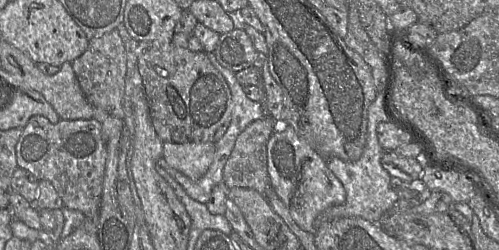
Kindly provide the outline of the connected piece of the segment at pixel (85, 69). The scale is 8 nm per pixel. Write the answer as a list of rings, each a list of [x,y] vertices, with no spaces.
[[[116,29],[89,41],[87,50],[71,62],[81,90],[93,108],[93,118],[102,124],[102,137],[107,142],[123,130],[126,51]]]

